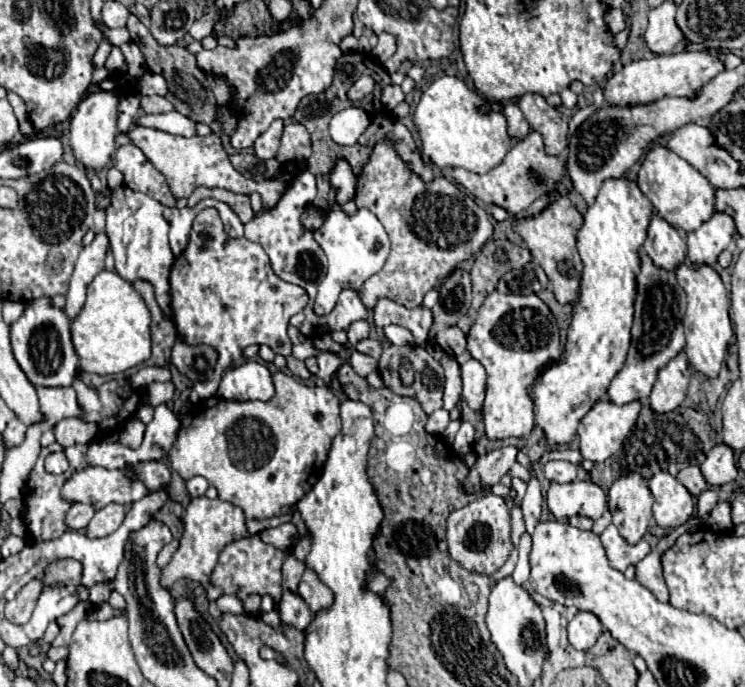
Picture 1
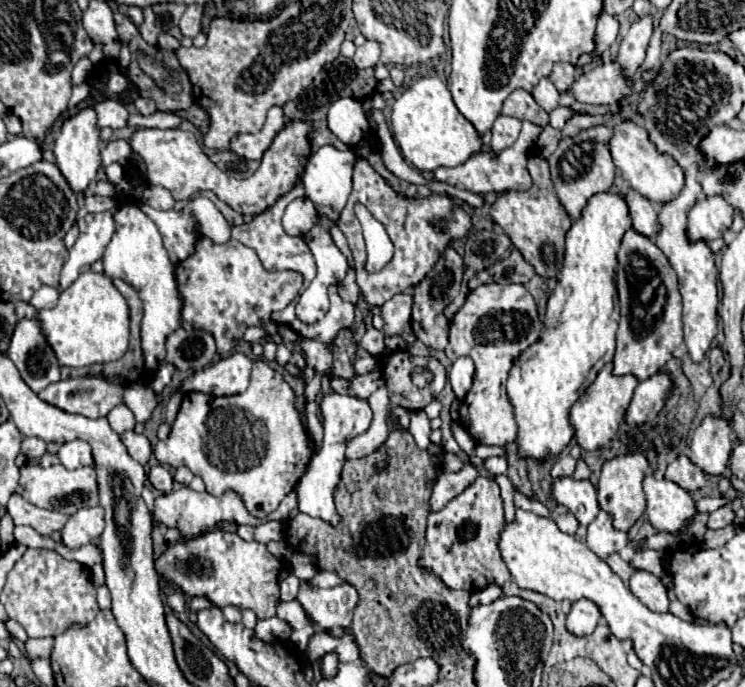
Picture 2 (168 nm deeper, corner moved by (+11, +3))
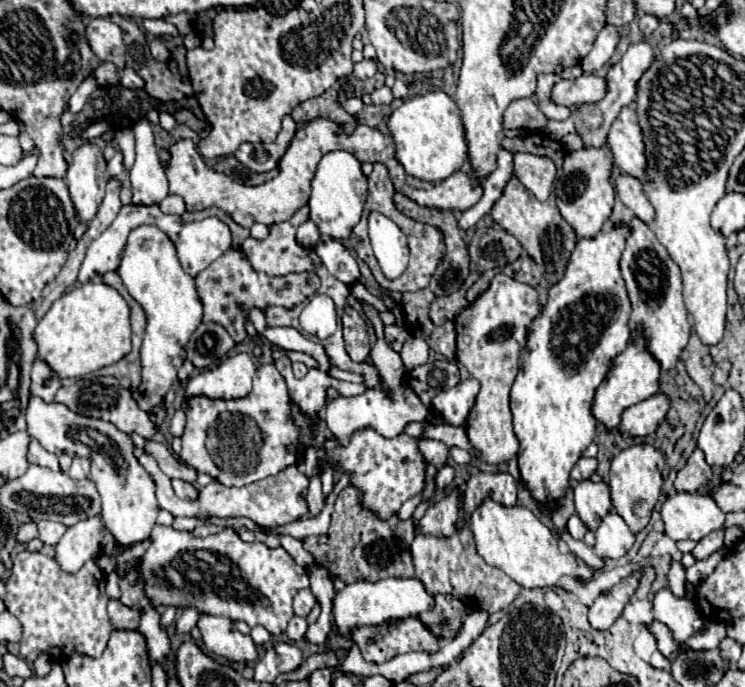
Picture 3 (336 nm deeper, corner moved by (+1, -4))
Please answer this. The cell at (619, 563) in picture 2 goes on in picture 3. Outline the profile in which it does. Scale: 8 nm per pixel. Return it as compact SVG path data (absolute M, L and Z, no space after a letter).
M568 533L560 535L560 539L566 541L568 547L570 547L570 551L572 551L580 561L584 561L586 565L590 565L590 567L594 567L594 569L600 569L600 567L604 565L604 563L594 555L594 551L592 551L584 541L576 541L576 539L572 539Z

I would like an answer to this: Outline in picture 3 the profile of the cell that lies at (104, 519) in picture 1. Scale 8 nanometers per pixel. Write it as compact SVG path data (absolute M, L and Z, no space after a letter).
M90 517L68 527L54 547L54 559L66 573L76 573L88 559L98 555L104 521Z

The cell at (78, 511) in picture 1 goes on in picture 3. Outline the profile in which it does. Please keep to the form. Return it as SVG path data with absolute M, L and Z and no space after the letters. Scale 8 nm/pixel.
M38 521L38 539L46 545L56 545L60 541L60 537L64 535L66 527L62 523L54 523L54 521Z

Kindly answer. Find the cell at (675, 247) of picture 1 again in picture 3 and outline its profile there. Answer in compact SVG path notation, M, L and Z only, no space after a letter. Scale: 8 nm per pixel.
M624 173L618 175L616 177L616 195L646 225L652 225L654 223L654 207L646 199L640 179L634 179L632 175L624 175Z

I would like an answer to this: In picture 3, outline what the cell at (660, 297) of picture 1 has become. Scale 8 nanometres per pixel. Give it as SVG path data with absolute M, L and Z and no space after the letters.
M632 217L628 227L630 227L630 235L626 239L626 249L622 253L620 269L626 281L628 297L632 301L630 329L634 331L642 327L644 337L648 339L648 351L660 361L662 371L668 371L676 365L690 337L688 313L682 301L680 271L646 223L642 223L638 217Z

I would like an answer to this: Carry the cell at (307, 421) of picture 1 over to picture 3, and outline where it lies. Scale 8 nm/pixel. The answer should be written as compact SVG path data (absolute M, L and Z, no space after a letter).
M270 363L260 365L254 375L254 387L250 395L242 399L210 399L210 397L186 397L182 409L186 413L186 425L182 435L182 453L180 459L194 467L198 473L208 473L226 487L242 487L254 481L260 481L268 475L276 475L286 465L298 461L298 453L290 451L292 445L298 445L298 427L290 419L290 397L286 383L278 369Z

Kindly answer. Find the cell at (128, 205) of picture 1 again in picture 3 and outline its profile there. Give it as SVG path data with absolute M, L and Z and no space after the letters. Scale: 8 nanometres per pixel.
M140 225L130 231L118 275L122 277L128 293L142 305L148 319L140 347L142 383L132 393L138 407L148 413L162 403L186 359L186 343L202 323L202 301L198 297L194 279L180 267L174 243L166 233L152 225Z

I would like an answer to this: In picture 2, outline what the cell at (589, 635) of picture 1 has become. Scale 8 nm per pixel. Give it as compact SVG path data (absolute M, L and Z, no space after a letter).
M578 600L572 604L566 616L566 630L574 636L590 636L600 620L598 608L590 600Z

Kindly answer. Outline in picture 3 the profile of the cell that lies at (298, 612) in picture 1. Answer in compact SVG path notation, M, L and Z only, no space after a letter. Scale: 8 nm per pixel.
M294 615L294 617L290 619L288 627L286 627L286 635L288 635L288 639L292 639L292 641L300 641L300 639L304 639L306 629L308 629L306 619L304 619L304 617L296 617L296 615Z

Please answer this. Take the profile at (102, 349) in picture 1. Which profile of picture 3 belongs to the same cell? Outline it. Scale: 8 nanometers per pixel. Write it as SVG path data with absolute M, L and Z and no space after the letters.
M84 283L58 301L34 329L38 357L58 373L60 379L82 377L120 361L130 351L130 309L118 291L104 283Z

